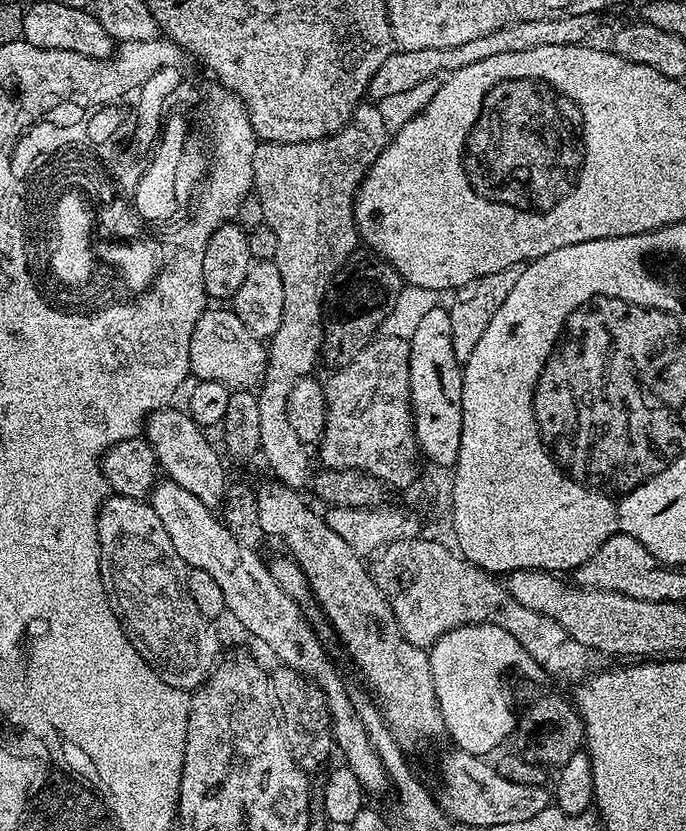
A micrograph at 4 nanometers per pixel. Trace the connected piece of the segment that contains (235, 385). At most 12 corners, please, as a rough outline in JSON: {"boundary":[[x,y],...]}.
{"boundary":[[205,307],[190,334],[189,373],[243,389],[267,349],[231,307]]}

